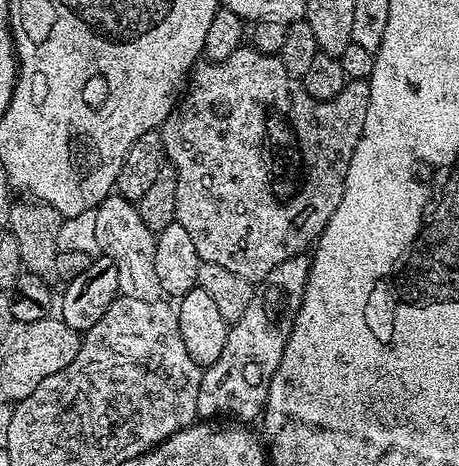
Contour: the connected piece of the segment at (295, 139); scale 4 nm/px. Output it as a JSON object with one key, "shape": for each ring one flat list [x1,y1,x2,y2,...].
{"shape":[[252,46,237,48,222,61,198,63,191,73,191,79,183,95,177,101,176,108,165,119,159,131,163,138,166,157,171,158,171,167,177,172,176,223,181,224,183,230,187,230,187,234,191,234,191,242,195,242,195,250,201,263,215,262,215,266,224,266,233,274,239,274,241,278,260,282,281,262,292,256,302,255,320,236,331,214,335,214,339,198,343,198,347,170,351,166,351,154,355,154,355,146,359,146,359,138,363,134,363,122,367,122,367,106,371,106,368,80,349,80,337,96,330,100,317,100,302,87,302,81,292,76,287,66,283,66,280,55,260,52]]}

